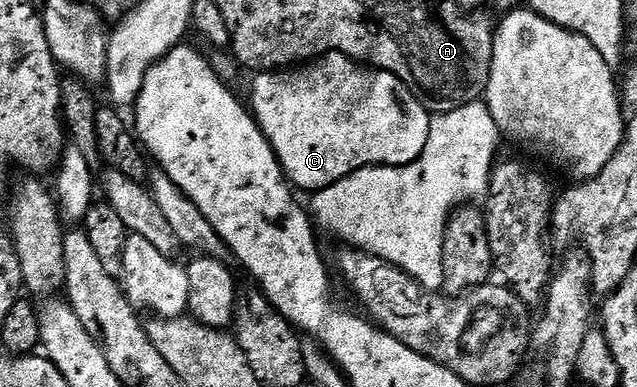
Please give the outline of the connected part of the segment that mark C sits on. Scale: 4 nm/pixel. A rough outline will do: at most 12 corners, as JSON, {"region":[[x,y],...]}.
{"region":[[343,54],[259,72],[250,109],[292,187],[408,166],[432,115]]}

